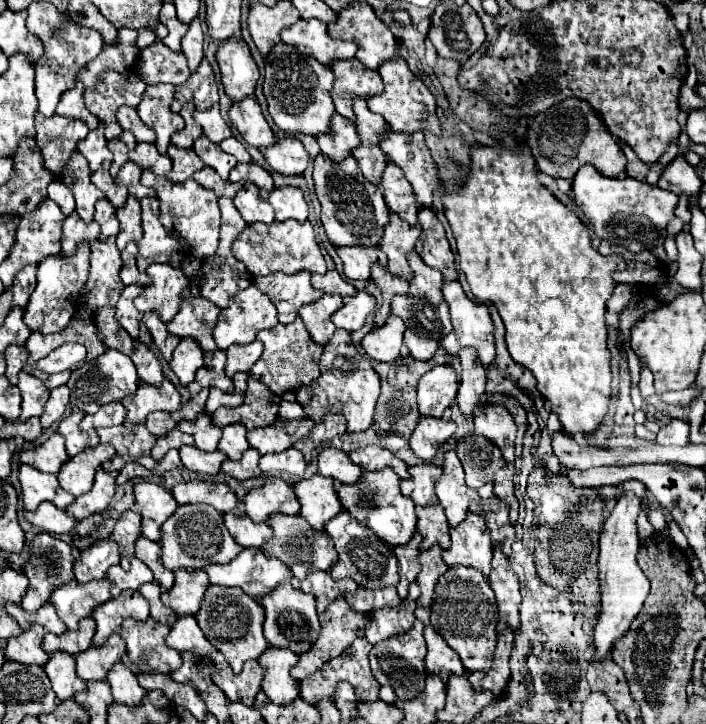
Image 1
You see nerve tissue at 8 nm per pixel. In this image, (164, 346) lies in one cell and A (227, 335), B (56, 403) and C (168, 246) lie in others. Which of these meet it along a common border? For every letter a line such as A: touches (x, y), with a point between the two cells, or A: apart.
A: apart
B: apart
C: apart

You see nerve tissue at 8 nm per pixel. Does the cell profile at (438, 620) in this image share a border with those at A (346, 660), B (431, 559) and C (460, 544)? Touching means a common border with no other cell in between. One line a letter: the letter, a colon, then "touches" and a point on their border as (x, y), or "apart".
A: apart
B: touches (436, 585)
C: touches (470, 566)

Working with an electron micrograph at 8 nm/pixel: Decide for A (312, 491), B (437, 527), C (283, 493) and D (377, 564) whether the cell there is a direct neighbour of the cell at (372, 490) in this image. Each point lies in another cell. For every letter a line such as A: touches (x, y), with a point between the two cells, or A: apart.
A: touches (338, 497)
B: touches (416, 518)
C: apart
D: touches (368, 528)

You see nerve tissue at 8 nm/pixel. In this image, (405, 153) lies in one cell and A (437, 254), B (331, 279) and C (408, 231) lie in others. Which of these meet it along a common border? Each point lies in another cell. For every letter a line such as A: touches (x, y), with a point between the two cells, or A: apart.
A: touches (424, 204)
B: apart
C: apart

